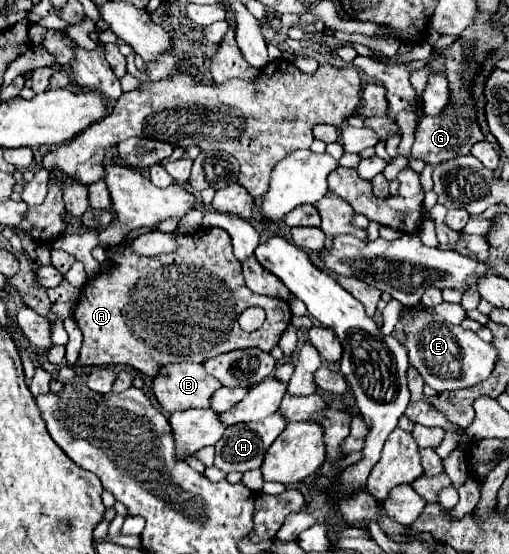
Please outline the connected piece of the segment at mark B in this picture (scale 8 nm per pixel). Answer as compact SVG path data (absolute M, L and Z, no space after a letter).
M198 363L164 365L152 383L154 395L160 401L164 413L208 407L212 393L220 387L222 383L208 375L204 365Z

